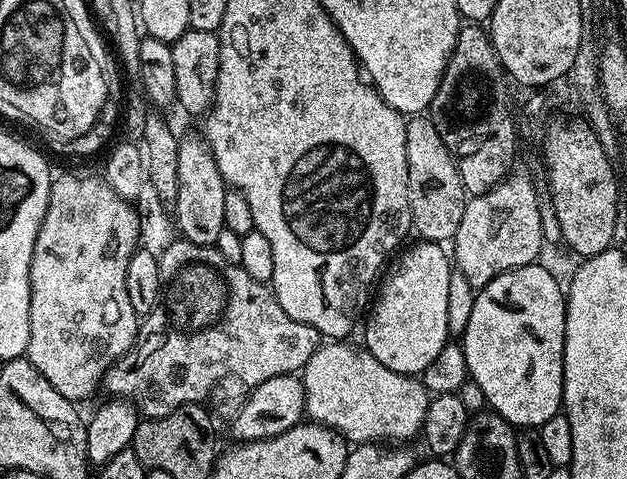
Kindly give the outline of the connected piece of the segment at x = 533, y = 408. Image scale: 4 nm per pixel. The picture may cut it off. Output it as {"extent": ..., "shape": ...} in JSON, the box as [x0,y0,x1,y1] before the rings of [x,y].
{"extent":[460,261,566,429],"shape":[[[538,261],[517,267],[511,271],[501,271],[488,285],[484,285],[474,296],[472,305],[472,315],[468,320],[468,325],[460,336],[460,344],[464,353],[466,370],[469,378],[480,389],[484,391],[484,397],[488,404],[489,410],[493,414],[506,420],[511,427],[515,429],[537,429],[544,425],[552,416],[559,414],[563,410],[562,406],[562,386],[564,385],[564,337],[566,336],[566,297],[563,291],[556,283],[556,278],[548,273],[548,270],[541,266]]]}

